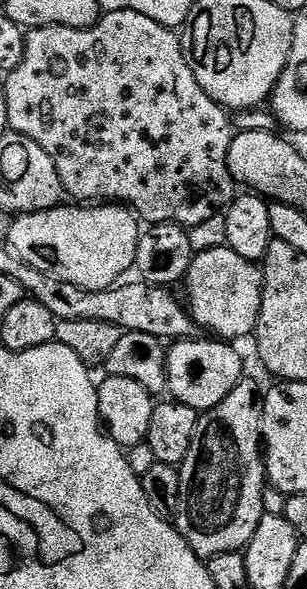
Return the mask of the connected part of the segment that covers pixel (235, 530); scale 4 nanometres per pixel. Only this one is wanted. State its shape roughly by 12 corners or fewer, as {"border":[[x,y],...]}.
{"border":[[263,396],[202,412],[173,523],[204,560],[263,519]]}

